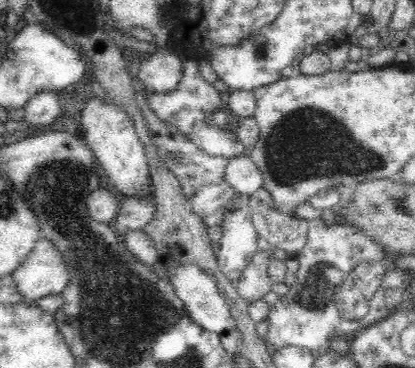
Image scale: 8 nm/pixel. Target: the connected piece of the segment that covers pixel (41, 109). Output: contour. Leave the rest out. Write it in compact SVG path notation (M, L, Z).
M54 90L42 91L30 98L22 108L24 119L31 130L40 131L44 126L52 124L61 115L59 97Z

